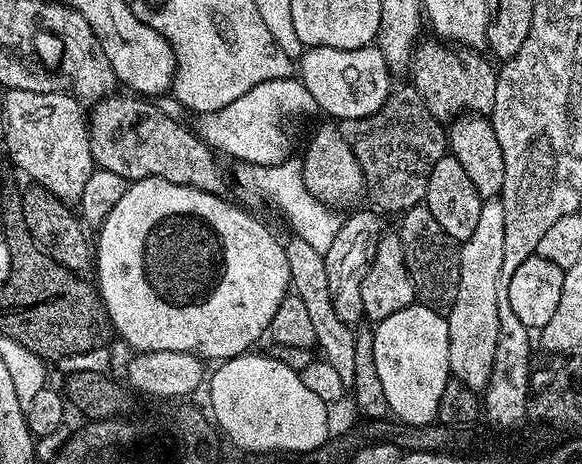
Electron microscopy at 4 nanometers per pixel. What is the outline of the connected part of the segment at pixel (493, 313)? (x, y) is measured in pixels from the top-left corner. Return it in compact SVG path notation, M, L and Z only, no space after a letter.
M483 199L480 218L472 238L460 248L460 286L448 319L448 358L453 379L475 390L485 389L490 382L492 362L496 358L496 342L500 334L500 310L496 286L500 282L500 266L504 263L504 206L501 199Z

